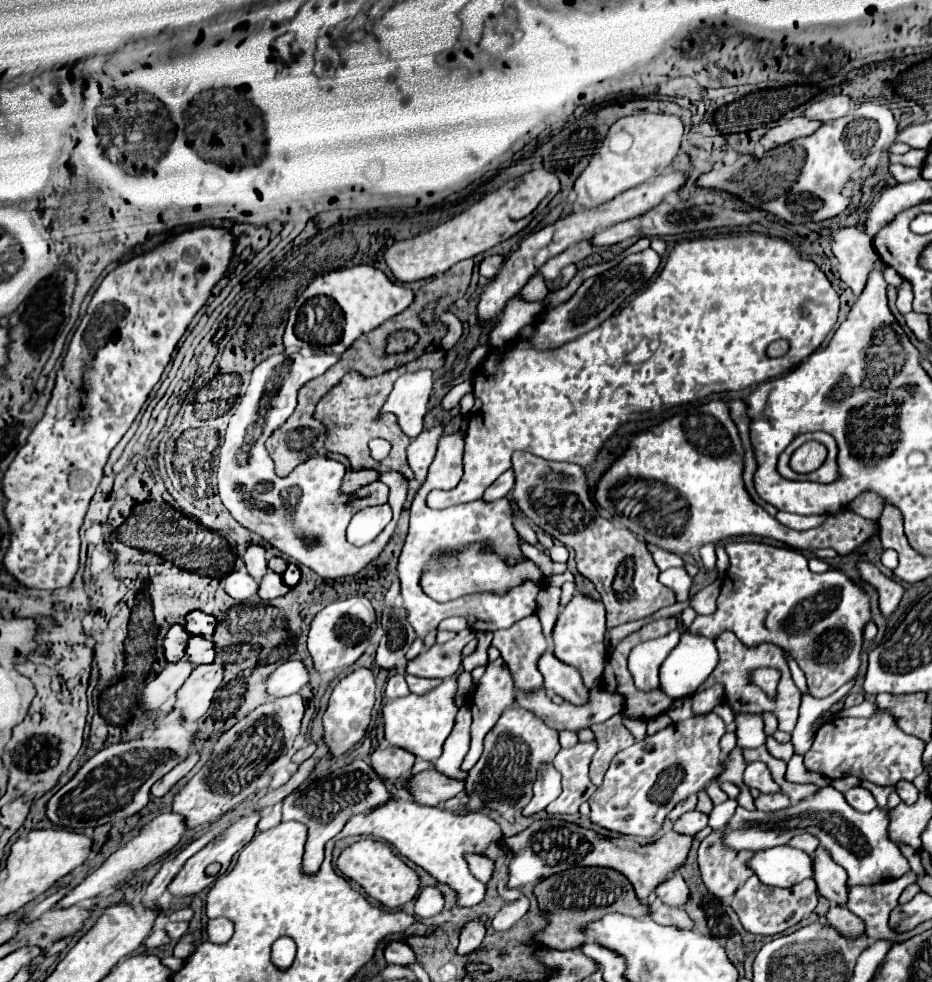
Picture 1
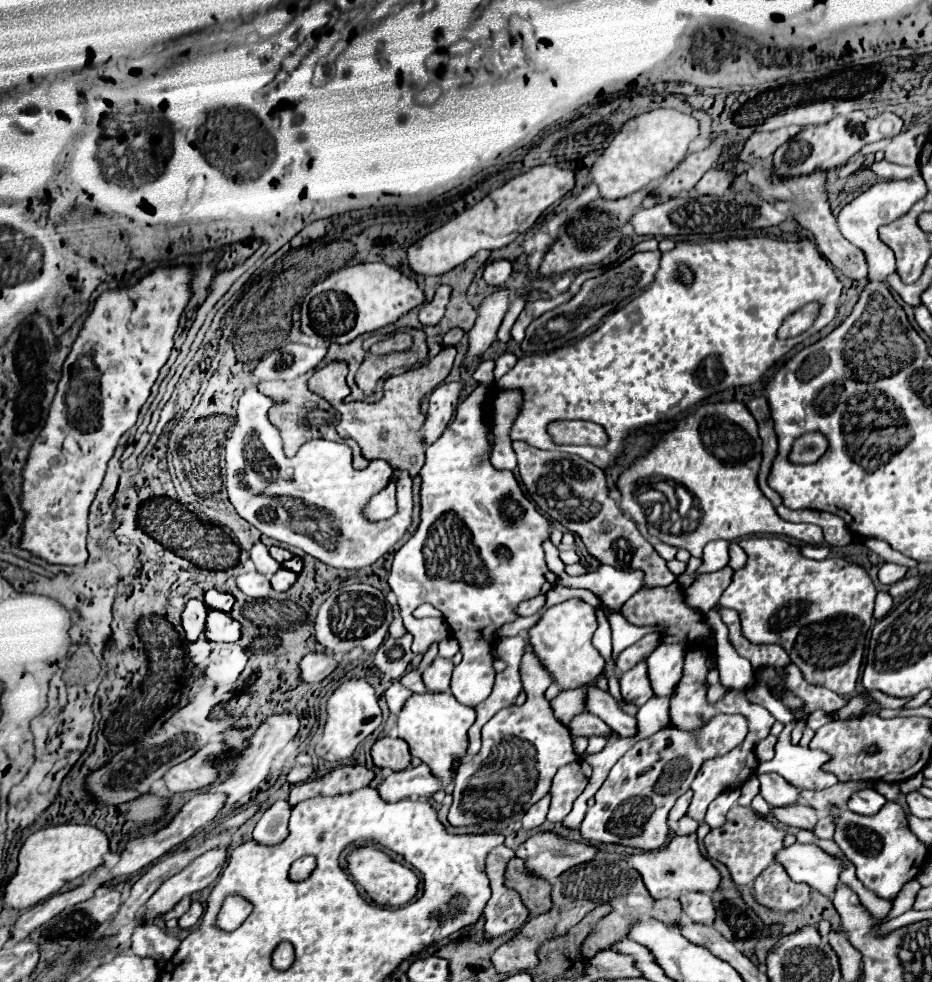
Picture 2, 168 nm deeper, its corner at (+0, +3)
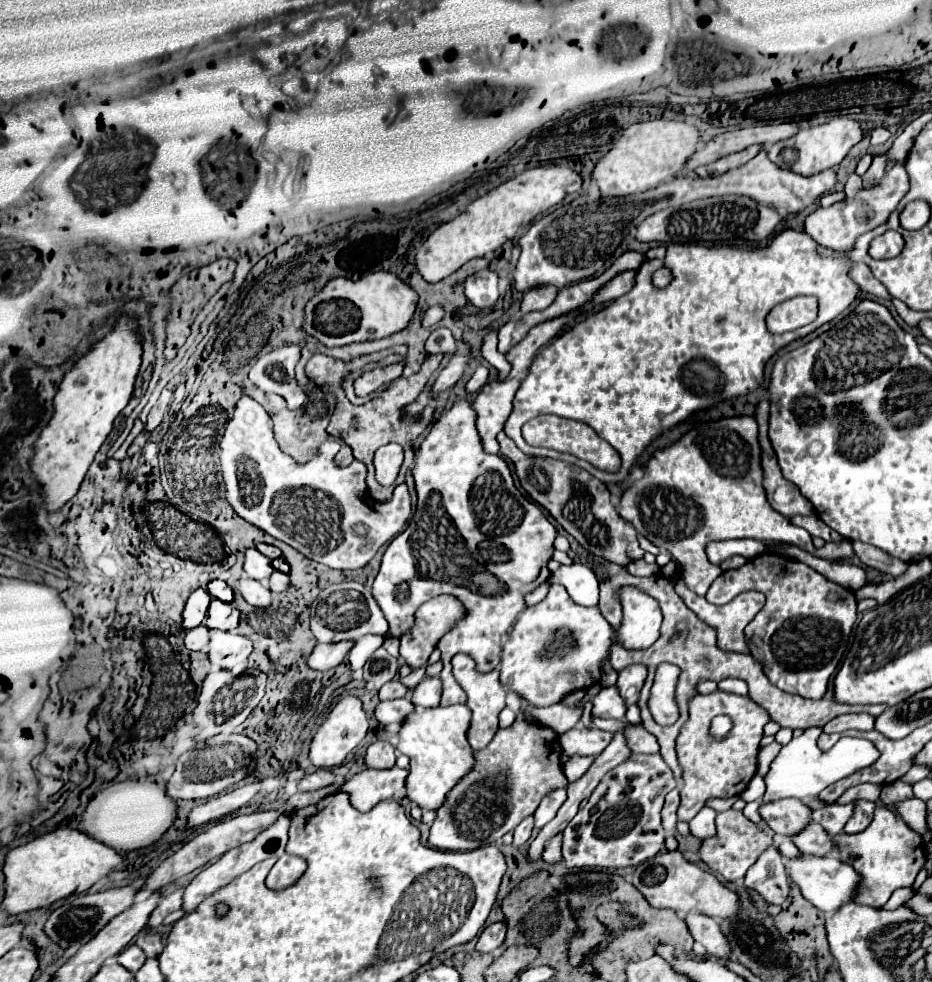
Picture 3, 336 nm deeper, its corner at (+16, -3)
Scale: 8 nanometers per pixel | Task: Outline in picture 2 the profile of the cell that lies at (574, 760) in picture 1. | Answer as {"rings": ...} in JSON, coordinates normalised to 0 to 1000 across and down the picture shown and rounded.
{"rings":[[[618,774],[605,782],[601,782],[592,794],[590,802],[590,837],[603,837],[605,831],[614,825],[616,815],[627,807],[631,794],[635,790],[635,780],[627,774]]]}

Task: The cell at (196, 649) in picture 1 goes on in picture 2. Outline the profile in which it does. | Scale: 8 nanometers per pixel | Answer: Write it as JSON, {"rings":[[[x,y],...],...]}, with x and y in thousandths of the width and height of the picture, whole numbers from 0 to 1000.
{"rings":[[[225,621],[221,631],[221,644],[219,648],[227,654],[253,654],[260,646],[260,637],[255,631],[249,629],[249,625],[238,621]]]}

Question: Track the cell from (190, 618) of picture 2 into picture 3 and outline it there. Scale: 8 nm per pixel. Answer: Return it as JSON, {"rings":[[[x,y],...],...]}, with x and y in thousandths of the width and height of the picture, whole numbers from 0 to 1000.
{"rings":[[[212,599],[204,605],[204,609],[200,611],[200,617],[195,621],[195,642],[206,642],[217,635],[225,611],[227,609],[221,603],[221,599]]]}

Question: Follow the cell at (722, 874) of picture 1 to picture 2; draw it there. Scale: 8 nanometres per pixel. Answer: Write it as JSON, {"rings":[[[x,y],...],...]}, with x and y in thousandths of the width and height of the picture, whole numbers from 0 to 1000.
{"rings":[[[785,821],[779,831],[779,839],[762,845],[760,851],[755,853],[755,862],[760,866],[760,872],[779,880],[788,898],[792,902],[798,902],[798,900],[807,900],[811,892],[824,880],[830,878],[833,868],[841,864],[841,851],[843,851],[841,845],[835,845],[828,837],[820,835],[805,821]]]}

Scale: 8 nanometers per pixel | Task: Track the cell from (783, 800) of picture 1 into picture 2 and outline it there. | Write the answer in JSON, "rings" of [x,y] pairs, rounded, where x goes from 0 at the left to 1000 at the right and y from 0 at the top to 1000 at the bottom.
{"rings":[[[850,819],[850,821],[841,821],[841,823],[830,823],[830,831],[850,843],[858,843],[858,845],[871,845],[876,841],[876,827],[873,823],[865,821],[865,819]]]}

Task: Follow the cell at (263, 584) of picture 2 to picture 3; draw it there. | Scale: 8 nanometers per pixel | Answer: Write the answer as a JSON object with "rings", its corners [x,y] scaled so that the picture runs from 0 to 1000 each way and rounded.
{"rings":[[[260,591],[256,602],[261,609],[273,618],[284,619],[290,616],[290,601],[275,591]]]}

